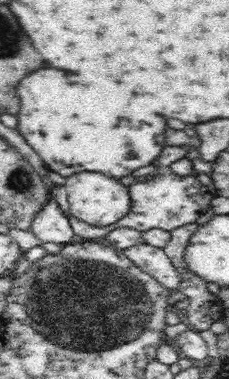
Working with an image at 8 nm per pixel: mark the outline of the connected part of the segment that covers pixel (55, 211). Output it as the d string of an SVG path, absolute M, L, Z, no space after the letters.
M51 196L43 211L35 215L31 231L40 240L40 244L70 244L74 235L72 226L68 224L66 216L62 214L62 210Z

